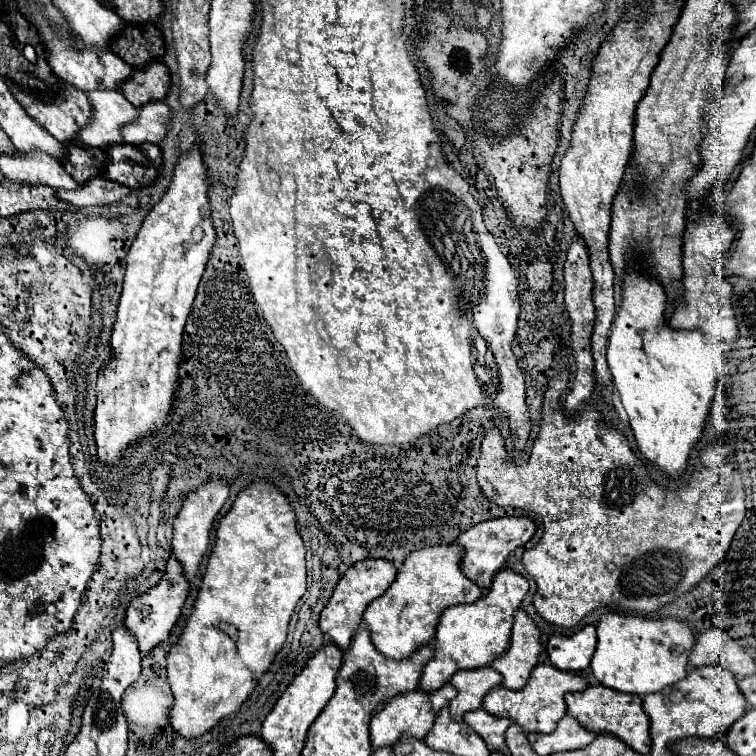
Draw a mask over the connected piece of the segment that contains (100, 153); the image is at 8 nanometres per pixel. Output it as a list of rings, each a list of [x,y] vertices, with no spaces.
[[[66,146],[68,150],[68,158],[64,158],[64,170],[78,182],[84,184],[88,178],[102,174],[102,168],[106,164],[106,152],[100,148],[92,148],[92,146]]]

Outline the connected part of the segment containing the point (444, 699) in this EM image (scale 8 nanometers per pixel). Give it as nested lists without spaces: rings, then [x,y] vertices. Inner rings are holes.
[[[444,684],[440,690],[426,694],[422,690],[416,692],[408,692],[408,694],[400,694],[396,696],[396,700],[390,700],[386,704],[384,710],[380,710],[372,722],[370,722],[370,740],[372,740],[372,750],[384,748],[384,746],[394,746],[406,732],[410,732],[410,736],[424,740],[426,734],[432,730],[436,716],[440,714],[440,710],[444,706],[450,704],[450,700],[456,696],[456,688],[452,684]]]

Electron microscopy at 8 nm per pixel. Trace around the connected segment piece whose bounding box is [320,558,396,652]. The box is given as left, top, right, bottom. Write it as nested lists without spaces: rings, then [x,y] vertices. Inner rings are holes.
[[[368,558],[368,560],[362,560],[362,562],[354,564],[352,568],[348,568],[346,574],[340,578],[338,586],[334,588],[334,594],[332,594],[330,602],[320,612],[320,630],[322,630],[322,634],[326,634],[332,644],[336,644],[342,652],[346,652],[348,646],[350,646],[352,636],[360,628],[362,614],[364,614],[366,606],[374,598],[382,596],[388,590],[388,586],[394,582],[394,578],[396,578],[396,568],[392,566],[392,562],[380,560],[380,558],[376,558],[376,560]]]

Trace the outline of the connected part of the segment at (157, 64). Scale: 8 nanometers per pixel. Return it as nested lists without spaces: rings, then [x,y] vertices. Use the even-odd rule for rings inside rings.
[[[152,60],[146,68],[136,68],[128,80],[122,82],[120,92],[134,104],[150,100],[164,100],[170,86],[170,72],[162,60]]]

